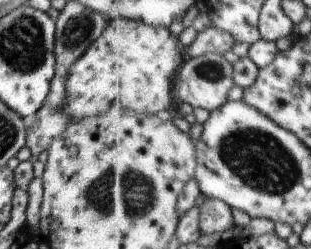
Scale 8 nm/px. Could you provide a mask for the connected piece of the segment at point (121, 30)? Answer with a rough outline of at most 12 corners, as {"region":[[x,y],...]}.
{"region":[[111,19],[63,112],[158,114],[188,58],[168,26]]}

